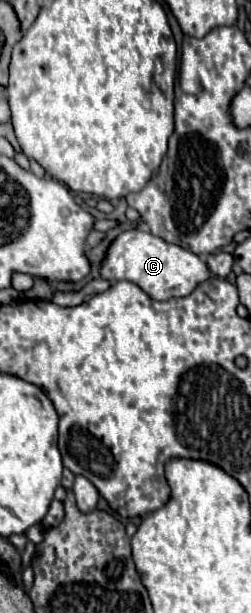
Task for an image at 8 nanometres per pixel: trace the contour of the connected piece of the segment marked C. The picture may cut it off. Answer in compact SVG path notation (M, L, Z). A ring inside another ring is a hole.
M122 231L106 249L106 257L100 265L100 275L110 283L116 281L130 281L138 285L146 295L156 301L168 301L172 297L186 297L190 295L196 285L210 277L208 265L202 257L194 255L192 251L166 243L164 239L146 233L146 231Z

